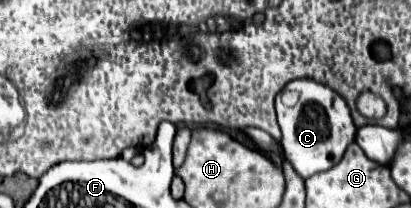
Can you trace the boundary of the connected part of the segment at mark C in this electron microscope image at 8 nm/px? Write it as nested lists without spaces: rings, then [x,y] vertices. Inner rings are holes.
[[[298,79],[290,81],[284,91],[276,97],[276,113],[278,113],[278,125],[282,129],[282,147],[284,157],[292,163],[294,171],[308,179],[320,171],[326,171],[336,165],[338,159],[342,159],[346,147],[354,141],[356,127],[350,117],[350,109],[346,101],[336,95],[330,87],[316,83],[312,79]],[[284,91],[296,91],[298,101],[294,105],[286,105],[282,101]]]

